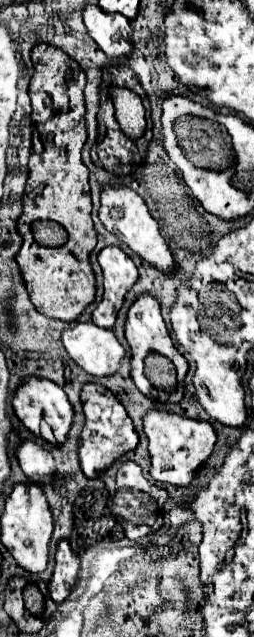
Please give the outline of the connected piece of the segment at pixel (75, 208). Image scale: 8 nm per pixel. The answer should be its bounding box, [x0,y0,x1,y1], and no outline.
[16,45,96,323]

